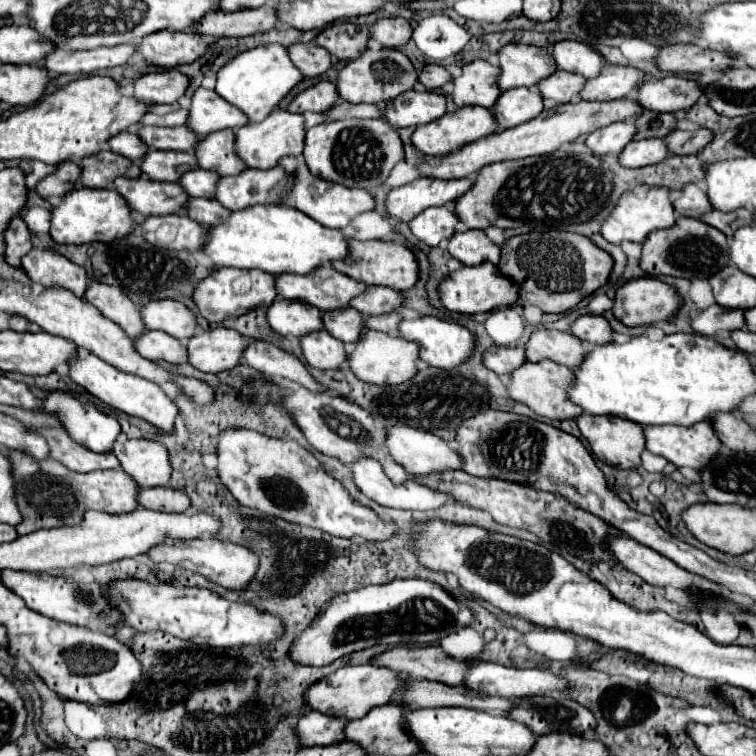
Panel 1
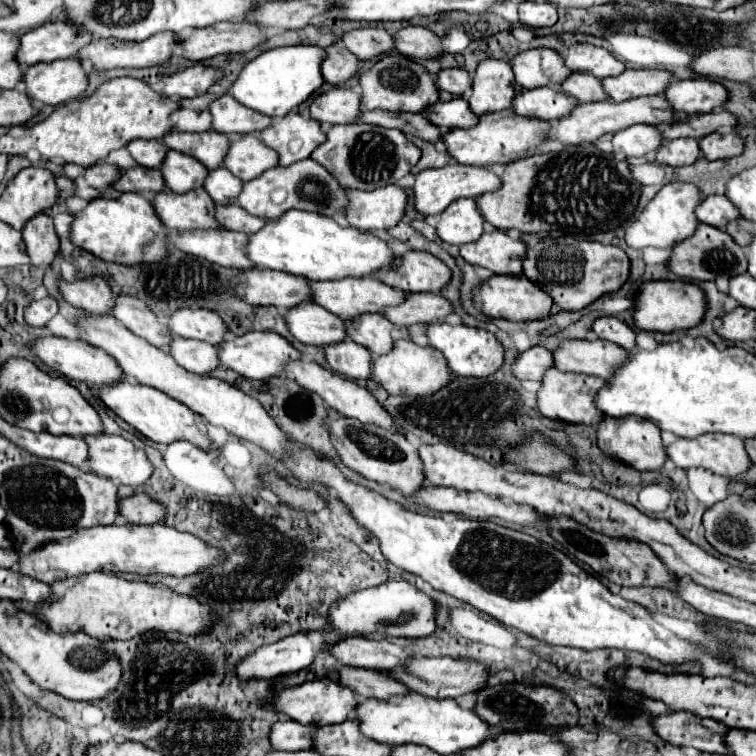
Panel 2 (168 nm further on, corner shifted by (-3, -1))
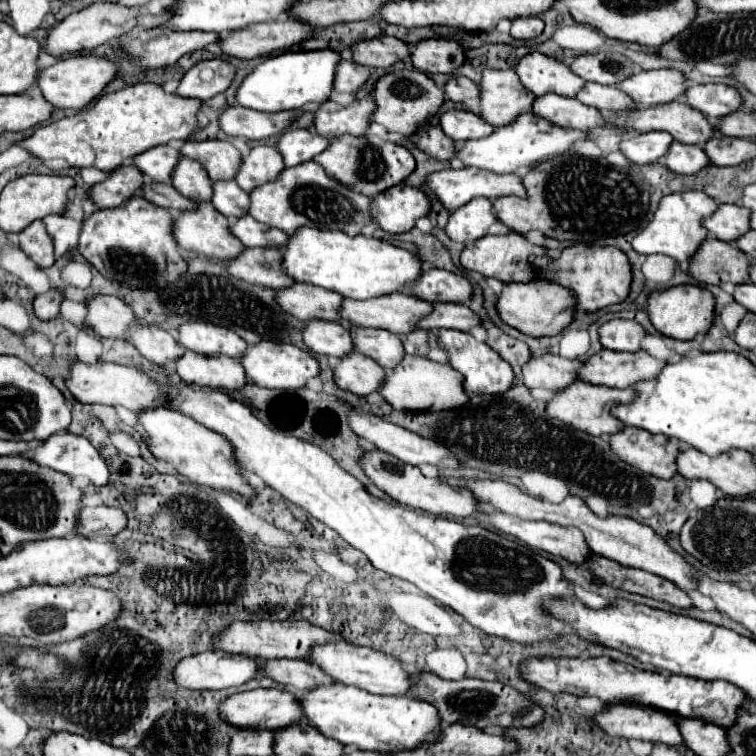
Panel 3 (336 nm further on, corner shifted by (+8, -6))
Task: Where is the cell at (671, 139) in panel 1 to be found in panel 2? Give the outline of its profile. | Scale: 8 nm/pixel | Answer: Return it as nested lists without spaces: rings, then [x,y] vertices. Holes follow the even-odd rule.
[[[713,132],[699,140],[699,148],[707,160],[719,160],[719,158],[731,158],[743,152],[743,140],[731,132],[731,134],[719,134]]]

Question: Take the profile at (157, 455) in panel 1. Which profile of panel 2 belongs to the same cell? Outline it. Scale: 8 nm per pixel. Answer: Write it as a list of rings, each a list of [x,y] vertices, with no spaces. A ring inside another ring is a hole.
[[[107,434],[83,436],[83,440],[87,444],[87,466],[91,472],[137,490],[149,480],[153,472],[151,462],[129,440]]]

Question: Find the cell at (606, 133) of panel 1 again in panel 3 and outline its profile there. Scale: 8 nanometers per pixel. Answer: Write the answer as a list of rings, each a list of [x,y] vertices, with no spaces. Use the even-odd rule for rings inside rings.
[[[652,131],[652,133],[640,133],[640,135],[628,135],[620,143],[620,151],[638,165],[654,163],[658,161],[666,151],[668,145],[672,143],[672,135],[664,131]]]

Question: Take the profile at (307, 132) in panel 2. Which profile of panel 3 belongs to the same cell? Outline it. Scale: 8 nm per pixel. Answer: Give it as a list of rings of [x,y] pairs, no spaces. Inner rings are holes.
[[[288,127],[276,141],[276,149],[284,159],[284,167],[310,161],[314,155],[322,153],[326,147],[328,147],[328,139],[314,133],[312,129]]]

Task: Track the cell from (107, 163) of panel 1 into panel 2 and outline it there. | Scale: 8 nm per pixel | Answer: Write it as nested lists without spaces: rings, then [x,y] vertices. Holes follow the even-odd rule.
[[[127,168],[121,172],[119,180],[113,184],[117,192],[137,192],[137,194],[155,194],[155,192],[165,192],[167,186],[163,184],[163,174],[159,170],[151,168]]]

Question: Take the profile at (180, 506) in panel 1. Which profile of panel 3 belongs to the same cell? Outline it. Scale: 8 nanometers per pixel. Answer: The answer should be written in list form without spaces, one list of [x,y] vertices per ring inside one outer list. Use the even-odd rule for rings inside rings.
[[[84,507],[80,513],[80,529],[86,537],[114,537],[126,529],[128,517],[118,507]]]

